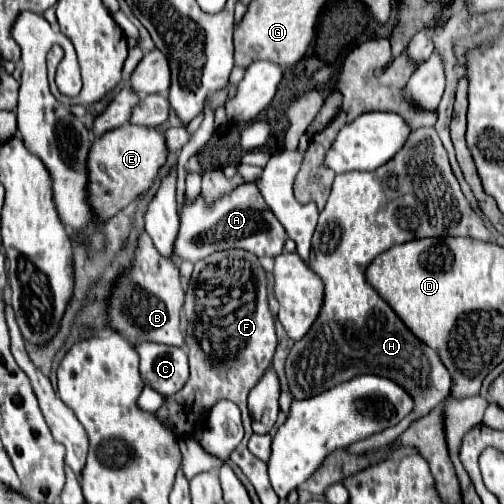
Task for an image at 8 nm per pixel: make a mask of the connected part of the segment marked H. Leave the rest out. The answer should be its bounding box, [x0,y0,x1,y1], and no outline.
[285,127,491,453]

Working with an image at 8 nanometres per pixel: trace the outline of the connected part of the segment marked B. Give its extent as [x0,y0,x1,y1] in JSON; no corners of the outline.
[109,233,185,347]

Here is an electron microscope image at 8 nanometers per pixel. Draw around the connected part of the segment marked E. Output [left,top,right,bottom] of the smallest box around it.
[89,123,167,219]

